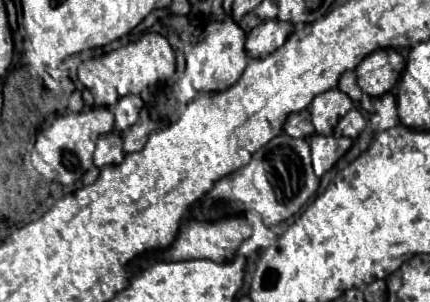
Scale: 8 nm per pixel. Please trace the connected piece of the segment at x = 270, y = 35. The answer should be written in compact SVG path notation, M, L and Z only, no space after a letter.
M265 20L257 28L251 30L251 34L245 40L245 48L251 56L269 56L273 50L277 50L287 36L291 34L291 26L277 22L277 20Z

